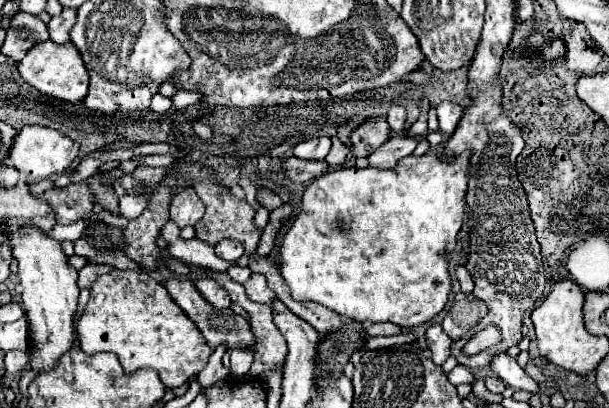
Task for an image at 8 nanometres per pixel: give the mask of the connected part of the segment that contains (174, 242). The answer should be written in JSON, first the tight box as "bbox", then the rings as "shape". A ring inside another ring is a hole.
{"bbox":[162,221,249,273],"shape":[[[168,221],[166,229],[162,231],[162,237],[168,243],[168,247],[166,247],[168,253],[182,263],[188,263],[188,265],[212,271],[212,273],[222,273],[234,264],[242,267],[248,266],[249,256],[247,253],[244,253],[235,262],[224,261],[214,253],[214,249],[210,245],[204,245],[200,239],[182,239],[180,229],[172,221]]]}

